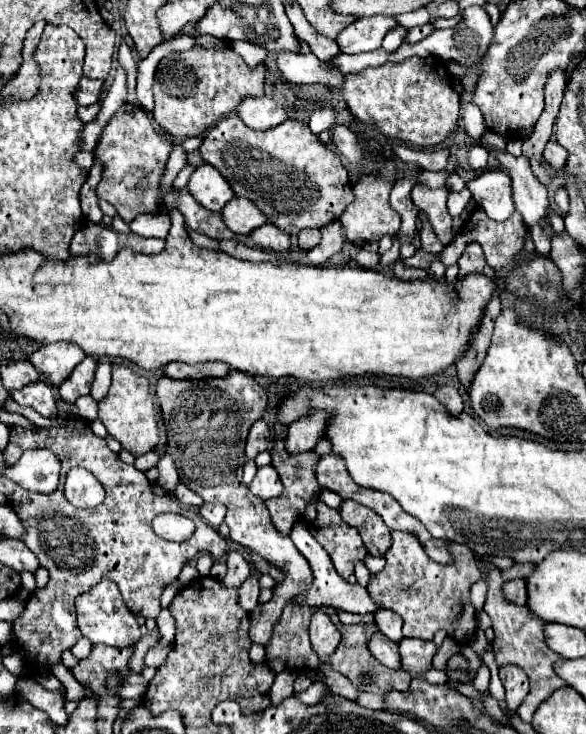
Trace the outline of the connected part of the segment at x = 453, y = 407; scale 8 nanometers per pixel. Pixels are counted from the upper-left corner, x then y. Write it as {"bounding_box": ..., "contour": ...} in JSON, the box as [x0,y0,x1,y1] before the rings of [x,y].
{"bounding_box":[434,386,462,414],"contour":[[[440,386],[436,388],[434,396],[438,396],[438,400],[444,402],[444,406],[450,410],[450,414],[460,414],[462,412],[462,396],[458,394],[458,390],[454,386]]]}

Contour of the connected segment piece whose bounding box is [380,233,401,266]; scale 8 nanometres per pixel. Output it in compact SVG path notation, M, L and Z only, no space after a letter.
M396 233L393 235L392 248L380 256L380 266L388 266L388 264L394 264L394 262L396 262L396 258L399 258L400 247L401 244L399 236L398 233Z

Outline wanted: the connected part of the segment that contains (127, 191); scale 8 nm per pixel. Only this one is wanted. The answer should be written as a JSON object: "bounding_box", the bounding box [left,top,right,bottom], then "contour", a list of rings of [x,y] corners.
{"bounding_box":[94,104,242,242],"contour":[[[134,104],[120,106],[116,114],[110,118],[110,122],[106,124],[100,136],[100,142],[94,150],[94,156],[102,160],[104,164],[102,180],[96,188],[98,198],[108,200],[126,224],[130,224],[138,214],[162,214],[162,212],[170,212],[172,208],[176,208],[184,216],[186,226],[192,228],[194,232],[206,234],[216,240],[240,242],[242,238],[224,226],[220,212],[212,212],[200,206],[194,200],[194,196],[188,192],[188,188],[182,188],[182,190],[170,188],[166,194],[162,192],[160,180],[164,176],[170,152],[172,152],[172,142],[164,140],[152,128],[152,118],[140,106],[134,106]]]}

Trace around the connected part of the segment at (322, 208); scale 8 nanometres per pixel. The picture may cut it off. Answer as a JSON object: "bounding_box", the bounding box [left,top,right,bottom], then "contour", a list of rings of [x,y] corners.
{"bounding_box":[200,114,354,234],"contour":[[[230,114],[208,130],[200,146],[200,154],[208,164],[216,166],[222,176],[226,176],[236,196],[244,196],[256,202],[258,208],[266,212],[270,222],[278,224],[282,230],[286,230],[286,234],[298,234],[302,228],[322,228],[328,222],[338,220],[342,210],[354,200],[348,172],[342,166],[338,154],[324,146],[318,136],[298,120],[286,120],[282,126],[260,132],[248,128],[238,114]]]}

